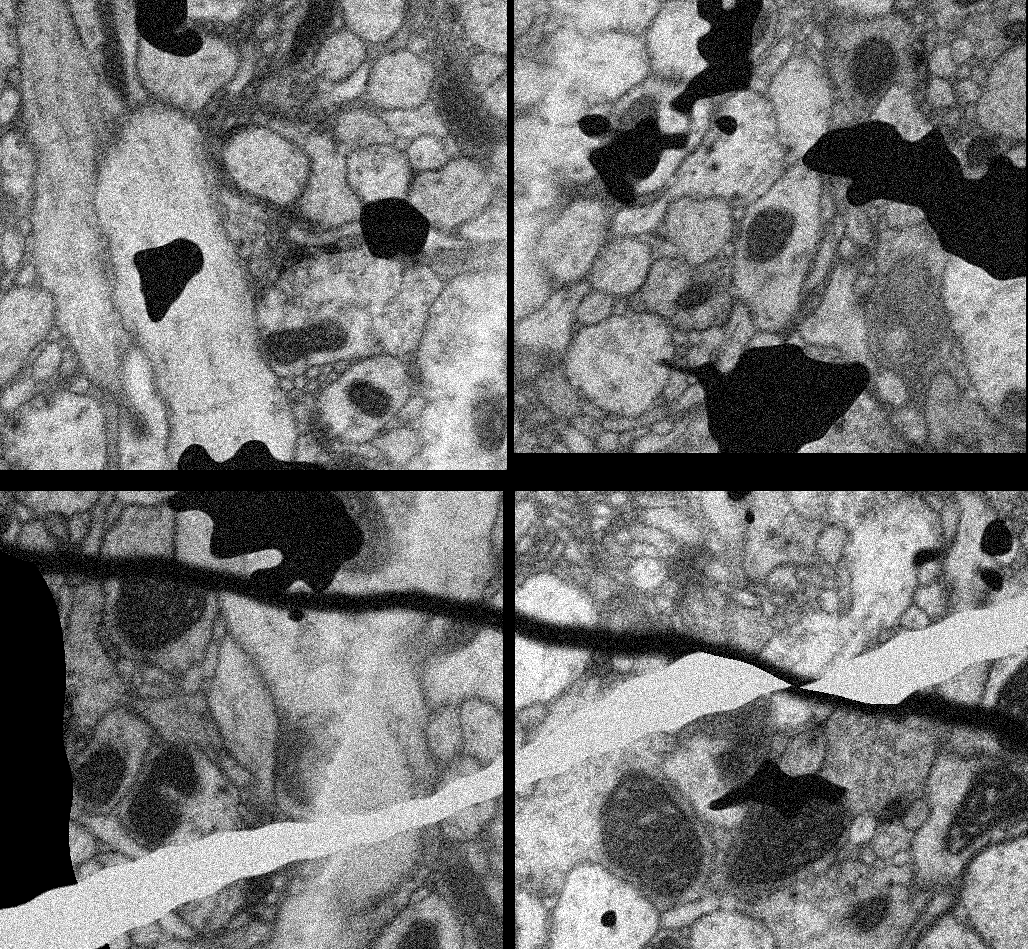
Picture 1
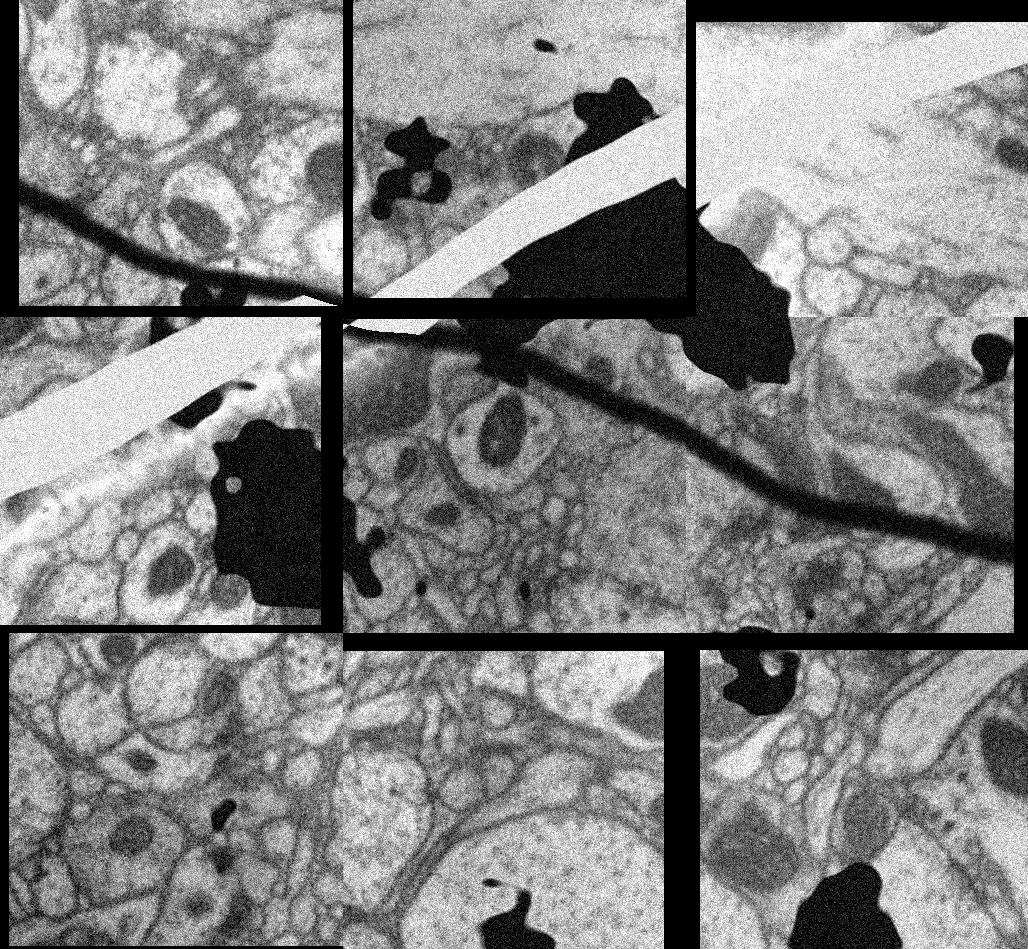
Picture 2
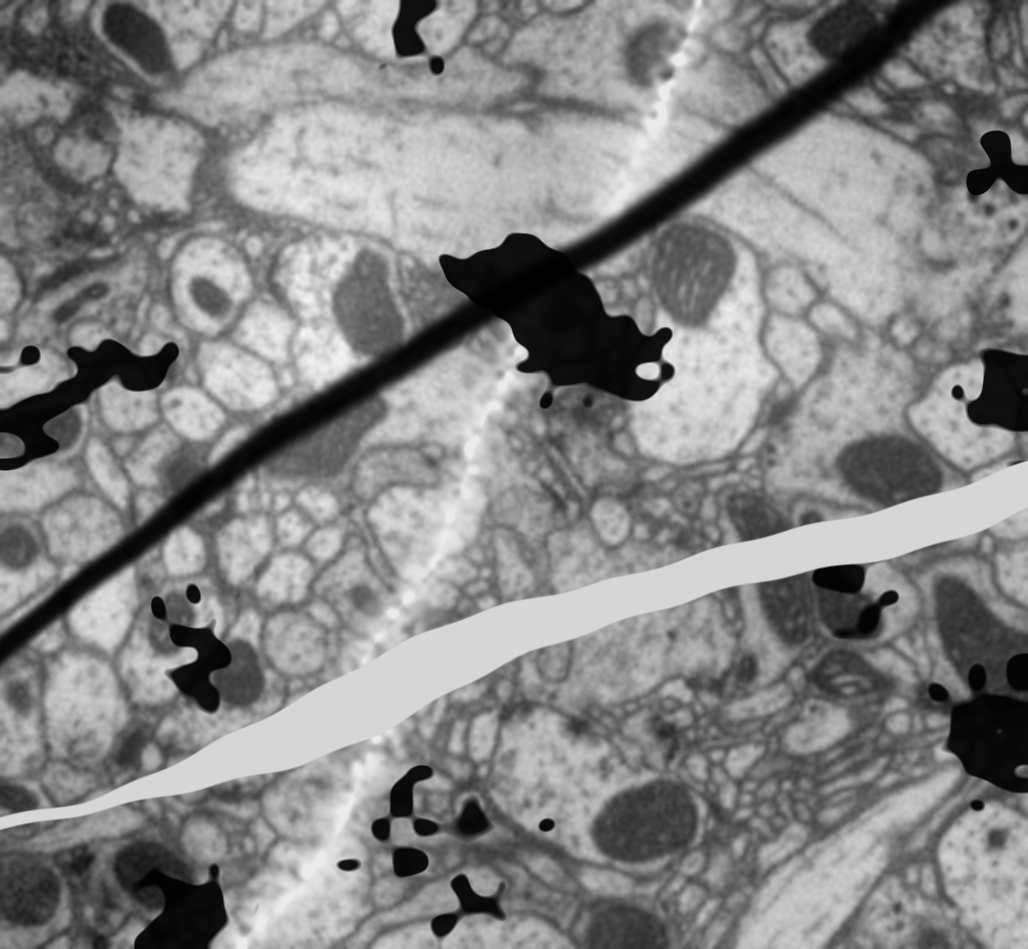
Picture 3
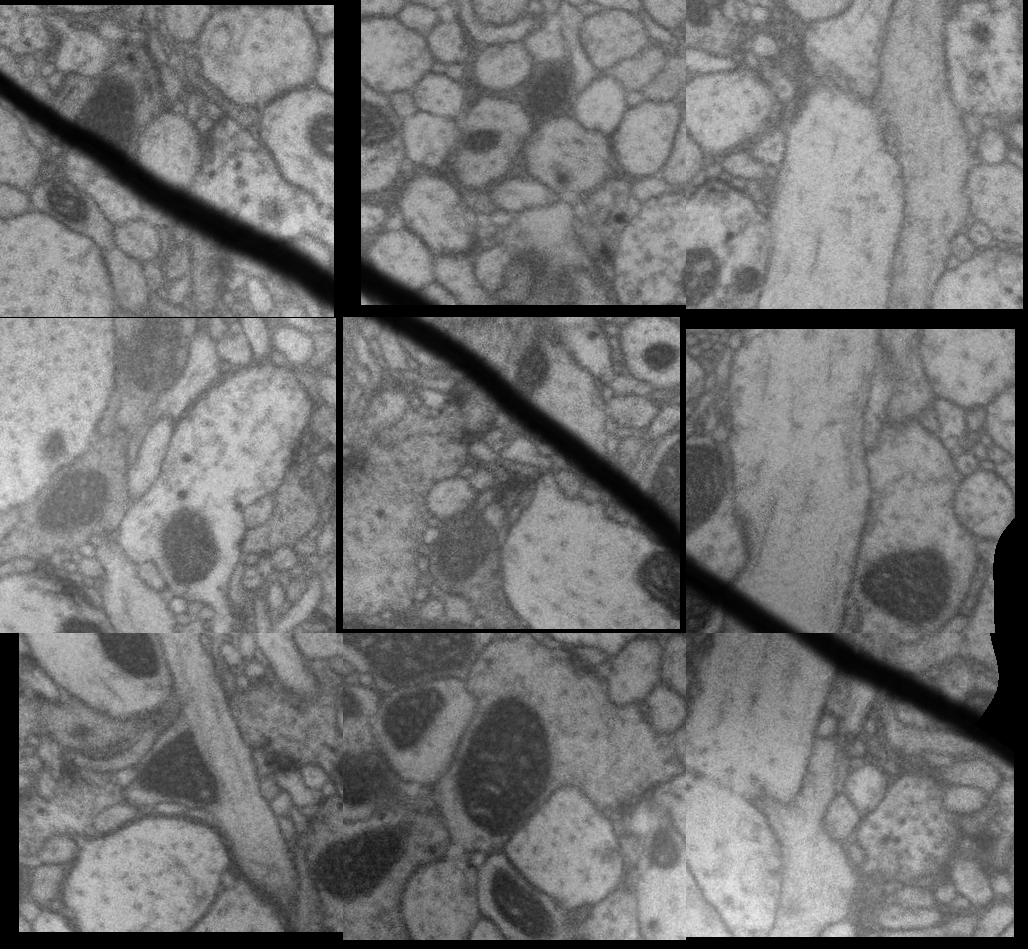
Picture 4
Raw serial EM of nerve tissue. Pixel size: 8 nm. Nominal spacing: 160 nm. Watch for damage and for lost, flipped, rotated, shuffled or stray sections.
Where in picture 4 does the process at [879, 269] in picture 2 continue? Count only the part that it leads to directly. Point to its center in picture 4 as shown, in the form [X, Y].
[667, 711]

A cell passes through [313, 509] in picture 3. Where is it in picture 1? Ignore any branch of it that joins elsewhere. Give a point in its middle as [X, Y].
[532, 288]

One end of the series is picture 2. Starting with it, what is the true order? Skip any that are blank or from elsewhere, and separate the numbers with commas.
2, 3, 4, 1

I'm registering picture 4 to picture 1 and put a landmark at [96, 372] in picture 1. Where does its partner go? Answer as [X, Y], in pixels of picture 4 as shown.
[930, 252]

